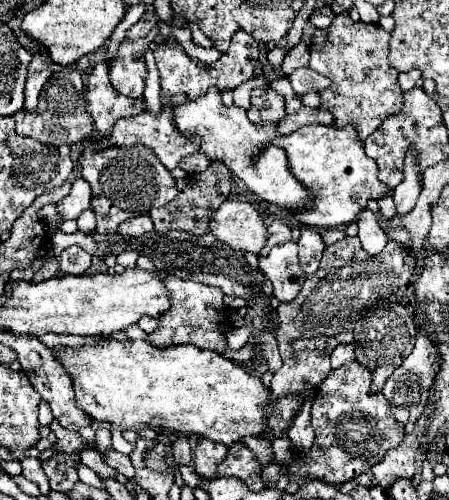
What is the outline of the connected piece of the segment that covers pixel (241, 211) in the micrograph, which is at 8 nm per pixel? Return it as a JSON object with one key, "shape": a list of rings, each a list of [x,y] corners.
{"shape":[[[225,201],[209,221],[211,233],[233,249],[259,255],[267,245],[267,225],[251,203]]]}

